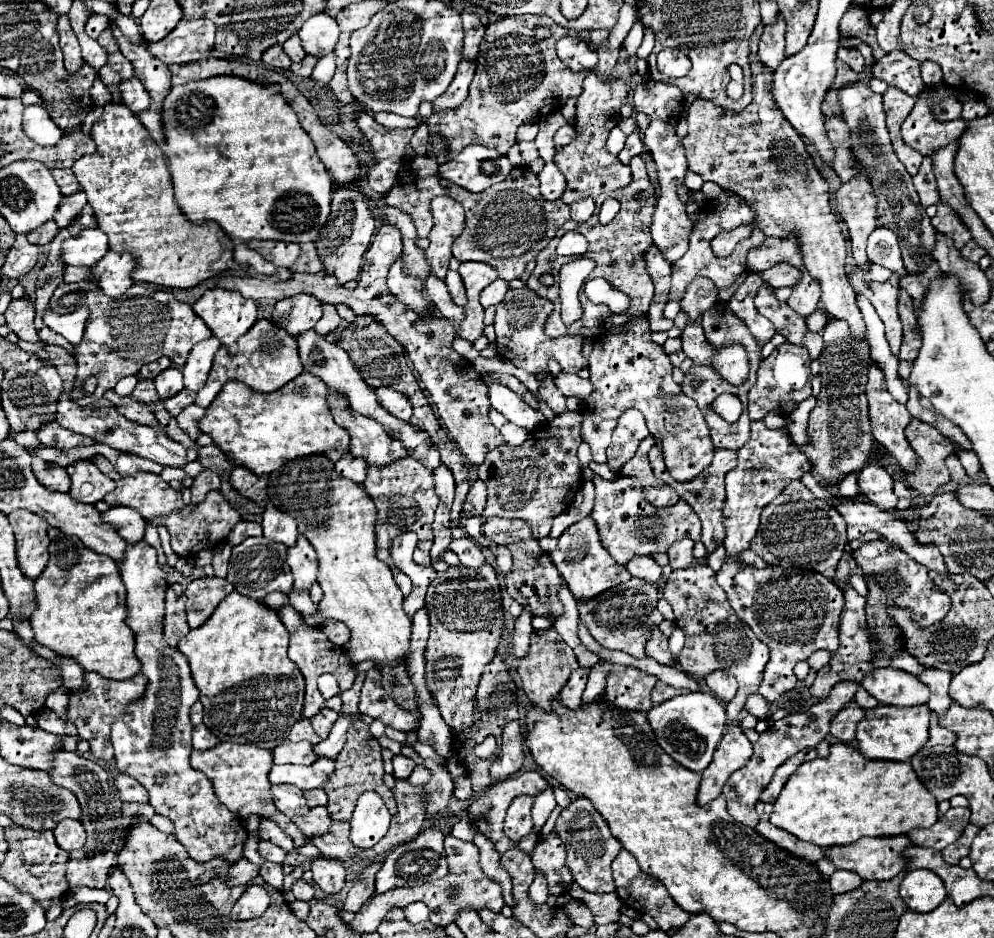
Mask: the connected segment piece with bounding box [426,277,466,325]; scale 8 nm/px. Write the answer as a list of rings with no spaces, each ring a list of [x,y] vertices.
[[[428,277],[428,279],[426,279],[426,293],[430,295],[434,307],[438,309],[438,313],[440,313],[442,317],[456,321],[456,325],[460,325],[460,323],[464,321],[464,317],[466,317],[464,307],[458,307],[458,305],[452,301],[446,285],[444,285],[440,279]]]

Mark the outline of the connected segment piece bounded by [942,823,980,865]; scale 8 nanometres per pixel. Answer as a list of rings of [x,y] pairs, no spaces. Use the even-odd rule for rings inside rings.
[[[968,825],[966,829],[964,829],[964,833],[958,837],[958,841],[956,843],[952,843],[950,847],[946,847],[944,851],[942,851],[942,855],[944,855],[944,859],[946,859],[946,863],[950,863],[950,865],[956,865],[962,857],[966,857],[968,855],[968,851],[970,851],[970,843],[972,843],[972,839],[976,837],[976,833],[978,833],[978,825]]]

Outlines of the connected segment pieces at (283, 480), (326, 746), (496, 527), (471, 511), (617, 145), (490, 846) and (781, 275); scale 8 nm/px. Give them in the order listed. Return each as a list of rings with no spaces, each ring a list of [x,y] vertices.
[[[308,455],[284,463],[280,469],[270,473],[268,491],[270,491],[270,505],[288,509],[288,513],[294,515],[294,519],[298,521],[298,531],[306,535],[318,557],[318,583],[324,591],[324,597],[318,605],[320,613],[304,619],[310,621],[312,625],[320,625],[320,619],[342,621],[352,631],[352,639],[346,643],[344,649],[352,663],[360,663],[366,659],[374,659],[378,667],[384,667],[388,663],[390,665],[402,663],[410,649],[412,619],[402,609],[404,597],[398,591],[398,587],[394,587],[390,567],[378,561],[376,557],[376,535],[374,535],[376,505],[370,501],[370,495],[362,489],[360,483],[340,477],[334,471],[334,463],[324,455]]]
[[[340,717],[340,719],[334,723],[334,727],[332,727],[330,737],[324,739],[322,743],[318,743],[318,745],[314,747],[314,753],[318,755],[318,759],[336,759],[336,757],[338,757],[338,753],[340,753],[342,747],[344,747],[346,729],[348,729],[348,725],[350,725],[348,721],[350,721],[350,717]]]
[[[500,517],[486,519],[484,535],[496,545],[516,545],[516,543],[534,539],[526,521],[516,521],[516,519],[510,521],[510,519],[500,519]]]
[[[480,479],[470,487],[468,497],[466,497],[466,511],[468,515],[480,515],[484,511],[486,505],[486,483],[482,483]]]
[[[614,127],[610,131],[610,137],[608,137],[608,149],[610,149],[610,153],[618,155],[622,151],[624,143],[626,143],[626,135],[620,131],[620,127]]]
[[[476,833],[474,837],[474,845],[480,849],[480,867],[482,871],[498,881],[502,885],[502,891],[504,891],[504,897],[508,897],[508,891],[512,891],[512,881],[510,881],[510,875],[506,869],[502,869],[500,865],[500,853],[494,849],[494,843],[484,835],[484,833]]]
[[[780,263],[780,265],[774,265],[766,271],[760,271],[758,275],[764,279],[764,283],[778,289],[778,287],[794,287],[800,271],[796,267],[790,267],[788,263]]]

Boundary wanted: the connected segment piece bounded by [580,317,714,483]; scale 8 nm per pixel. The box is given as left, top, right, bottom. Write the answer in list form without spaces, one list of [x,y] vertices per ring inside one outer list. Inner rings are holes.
[[[636,317],[626,331],[608,331],[600,335],[588,359],[594,389],[590,397],[580,401],[580,413],[582,439],[590,445],[596,463],[606,463],[604,453],[610,445],[610,435],[626,409],[638,409],[646,417],[648,431],[662,449],[666,469],[674,481],[692,481],[712,463],[714,445],[704,415],[696,401],[684,397],[680,385],[674,383],[672,363],[664,349],[650,339],[648,319]]]

